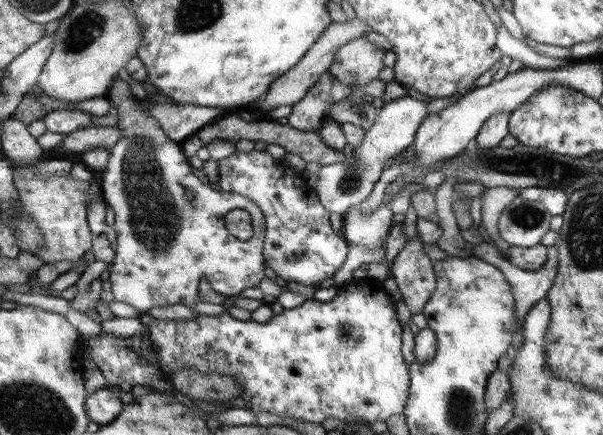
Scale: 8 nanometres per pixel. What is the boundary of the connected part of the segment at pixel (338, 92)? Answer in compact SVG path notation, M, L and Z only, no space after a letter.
M330 72L322 74L307 95L293 105L288 125L297 130L318 133L329 107L352 97L354 91L353 87L341 84Z

